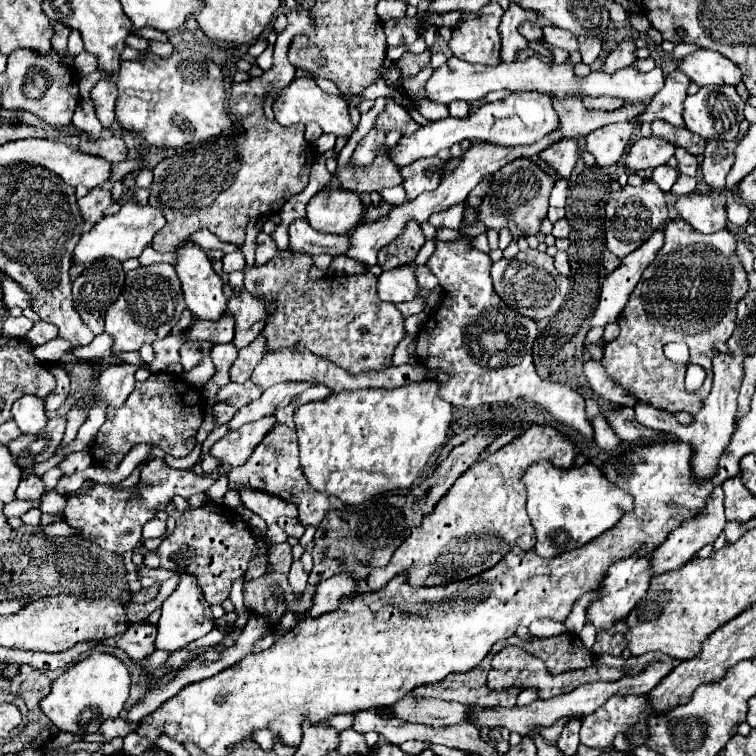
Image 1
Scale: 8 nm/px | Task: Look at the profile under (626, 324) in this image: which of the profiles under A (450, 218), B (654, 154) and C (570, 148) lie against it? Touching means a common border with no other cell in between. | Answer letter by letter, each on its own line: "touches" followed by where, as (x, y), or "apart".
A: apart
B: apart
C: apart

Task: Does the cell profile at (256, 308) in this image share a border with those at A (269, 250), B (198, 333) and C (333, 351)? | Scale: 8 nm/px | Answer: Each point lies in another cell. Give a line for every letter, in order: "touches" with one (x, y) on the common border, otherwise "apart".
A: apart
B: touches (234, 325)
C: touches (265, 303)

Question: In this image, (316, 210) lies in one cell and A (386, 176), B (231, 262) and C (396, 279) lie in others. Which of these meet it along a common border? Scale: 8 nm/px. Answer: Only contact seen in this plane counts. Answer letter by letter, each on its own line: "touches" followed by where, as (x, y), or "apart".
A: touches (349, 190)
B: apart
C: apart

